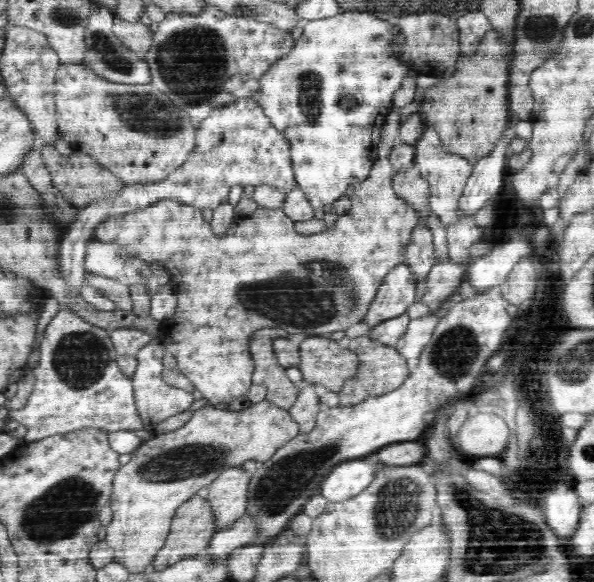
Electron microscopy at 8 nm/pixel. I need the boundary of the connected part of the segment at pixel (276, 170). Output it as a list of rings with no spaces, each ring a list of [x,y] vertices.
[[[255,97],[242,98],[233,103],[215,108],[210,114],[199,123],[197,127],[197,149],[195,149],[186,162],[181,167],[171,172],[167,179],[156,180],[151,183],[133,183],[123,185],[116,194],[112,196],[103,196],[76,213],[75,223],[69,227],[59,243],[59,275],[63,278],[64,285],[67,285],[71,291],[79,291],[85,282],[86,269],[85,251],[89,240],[94,238],[95,227],[103,218],[111,215],[125,215],[129,211],[135,211],[136,208],[145,208],[160,199],[174,199],[199,209],[215,209],[221,203],[228,199],[230,189],[233,185],[253,185],[267,184],[276,187],[287,193],[298,183],[295,181],[293,163],[290,158],[290,145],[284,138],[283,132],[270,122],[263,111],[261,104]]]

